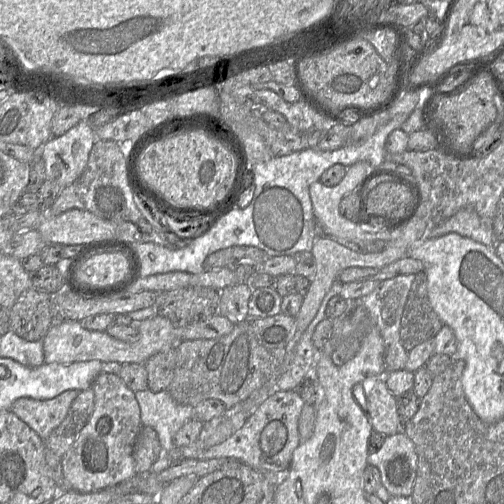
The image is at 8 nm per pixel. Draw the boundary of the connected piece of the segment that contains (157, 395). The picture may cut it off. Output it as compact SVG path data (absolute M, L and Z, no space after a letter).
M149 389L134 392L135 398L140 407L142 426L152 427L158 435L159 442L163 449L163 454L169 455L172 461L180 460L178 448L175 447L173 439L176 432L193 417L193 407L180 405L171 397L168 390L152 392Z

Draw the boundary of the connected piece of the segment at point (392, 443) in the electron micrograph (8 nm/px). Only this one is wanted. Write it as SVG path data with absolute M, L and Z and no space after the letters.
M403 431L386 436L382 447L370 453L367 461L379 470L382 485L391 496L411 496L418 457L414 443Z

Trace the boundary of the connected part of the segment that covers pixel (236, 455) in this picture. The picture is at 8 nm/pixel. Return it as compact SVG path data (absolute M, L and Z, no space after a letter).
M277 391L263 401L244 425L224 442L202 453L202 459L239 461L264 475L284 475L292 461L294 450L301 443L298 422L304 401L296 391Z

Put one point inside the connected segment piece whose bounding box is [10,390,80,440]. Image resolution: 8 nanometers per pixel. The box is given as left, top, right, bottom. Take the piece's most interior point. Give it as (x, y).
(43, 416)

